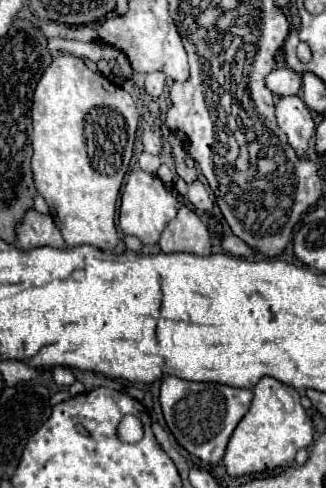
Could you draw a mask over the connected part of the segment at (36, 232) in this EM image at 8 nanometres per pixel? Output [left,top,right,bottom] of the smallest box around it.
[17,209,65,251]

